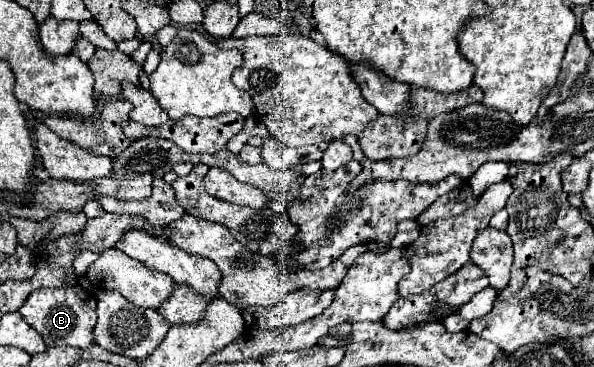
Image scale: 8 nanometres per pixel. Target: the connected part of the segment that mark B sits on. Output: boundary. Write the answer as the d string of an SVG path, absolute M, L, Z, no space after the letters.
M82 287L68 289L36 289L28 295L26 303L20 307L20 315L24 321L36 329L46 345L74 345L74 347L90 347L94 343L92 331L96 325L96 299Z

